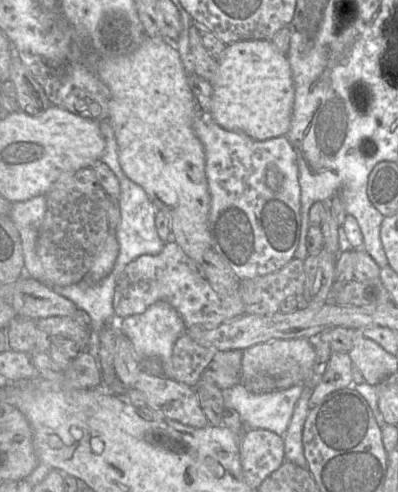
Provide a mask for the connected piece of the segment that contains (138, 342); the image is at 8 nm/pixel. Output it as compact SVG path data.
M162 300L153 303L141 314L123 318L121 322L121 331L130 340L138 364L145 358L158 358L163 368L163 377L170 379L172 378L173 347L185 329L185 323L177 310Z

